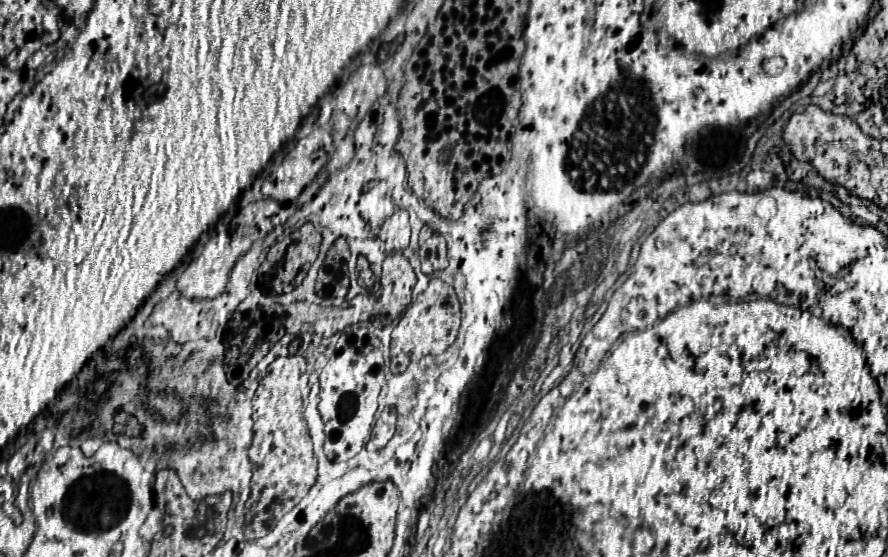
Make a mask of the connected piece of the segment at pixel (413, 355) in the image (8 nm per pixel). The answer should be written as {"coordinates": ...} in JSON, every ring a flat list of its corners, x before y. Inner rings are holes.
{"coordinates":[[432,278,430,286,406,308,398,326,392,332,392,372,404,372,412,360,420,360,428,354,442,354,446,352,460,330,460,300,454,288,440,278]]}

